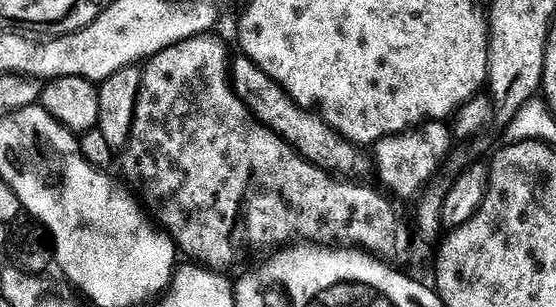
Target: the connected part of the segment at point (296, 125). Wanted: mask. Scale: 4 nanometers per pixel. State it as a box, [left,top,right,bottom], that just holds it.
[231,55,353,175]

